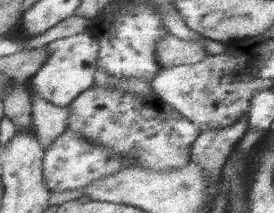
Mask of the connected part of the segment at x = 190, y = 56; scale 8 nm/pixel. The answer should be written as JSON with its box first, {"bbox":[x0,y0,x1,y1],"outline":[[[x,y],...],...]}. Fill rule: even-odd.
{"bbox":[157,33,207,68],"outline":[[[170,33],[161,40],[157,49],[157,59],[162,68],[195,64],[207,55],[199,42],[187,42]]]}

